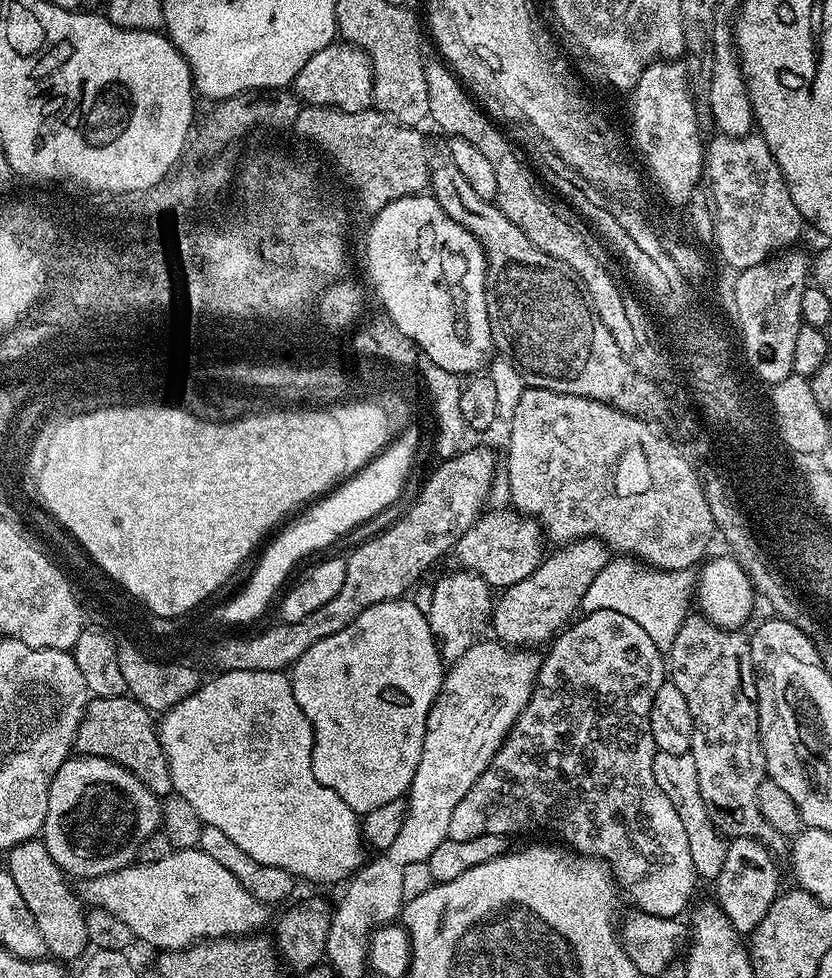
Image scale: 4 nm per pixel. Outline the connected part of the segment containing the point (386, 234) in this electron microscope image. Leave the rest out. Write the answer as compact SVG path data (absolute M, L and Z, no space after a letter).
M421 194L419 196L407 196L406 198L398 198L394 202L387 204L380 212L375 213L371 217L370 223L367 225L366 236L368 241L364 244L364 260L368 263L368 276L372 279L372 288L376 291L376 296L380 299L380 304L388 319L392 321L394 326L402 330L407 338L413 340L416 347L427 359L432 360L443 370L448 370L457 374L476 374L488 364L488 351L493 351L492 331L490 330L490 318L486 310L486 290L484 283L486 282L486 270L488 263L484 257L484 247L478 242L478 238L474 238L474 234L470 234L470 230L466 230L466 226L458 226L458 222L454 222L454 218L450 218L446 214L446 210L442 210L442 206L438 206L436 199L431 194Z

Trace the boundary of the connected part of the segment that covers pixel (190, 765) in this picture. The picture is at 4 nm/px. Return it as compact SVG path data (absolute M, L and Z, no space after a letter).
M234 670L233 672L220 672L216 674L213 680L205 679L200 687L196 688L190 698L184 698L167 712L163 713L158 720L158 731L160 734L160 745L168 759L170 766L170 778L172 779L173 793L180 795L190 802L198 818L204 826L214 830L222 830L242 854L254 858L262 866L278 866L278 870L286 870L294 878L300 876L304 880L313 880L316 884L336 884L347 881L356 875L365 863L366 845L362 835L361 817L334 790L322 786L318 778L314 778L312 769L312 751L314 750L314 734L312 733L312 724L302 714L298 706L298 698L294 698L292 681L284 672L271 672L270 670Z

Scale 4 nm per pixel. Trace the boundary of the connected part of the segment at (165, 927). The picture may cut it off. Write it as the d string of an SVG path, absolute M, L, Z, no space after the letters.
M199 846L174 850L166 858L158 858L158 862L133 862L117 872L89 876L83 884L82 900L85 905L93 904L101 913L108 913L124 922L140 944L149 944L155 950L166 952L176 952L179 948L188 948L205 940L223 940L259 933L270 912L269 905L251 896L240 885L238 878L234 878L234 874L222 866L222 862L214 862L214 858L210 858L210 854L203 852Z

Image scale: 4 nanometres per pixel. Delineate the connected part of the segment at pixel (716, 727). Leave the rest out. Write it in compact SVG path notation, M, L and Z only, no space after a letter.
M689 614L682 622L682 626L674 638L674 646L666 653L666 668L670 673L671 684L678 686L678 691L686 697L686 706L690 706L690 718L692 719L691 754L694 758L694 767L698 769L698 790L702 794L702 802L706 806L714 826L725 838L745 836L751 840L757 840L759 844L763 844L773 853L780 854L780 851L783 848L785 851L786 848L785 837L780 836L778 830L774 830L774 826L770 826L770 822L766 822L766 818L762 818L762 810L758 810L758 786L762 786L766 773L764 770L764 751L760 745L760 719L758 718L758 698L756 697L756 674L752 667L752 642L747 635L743 636L744 634L740 630L720 628L702 614Z

